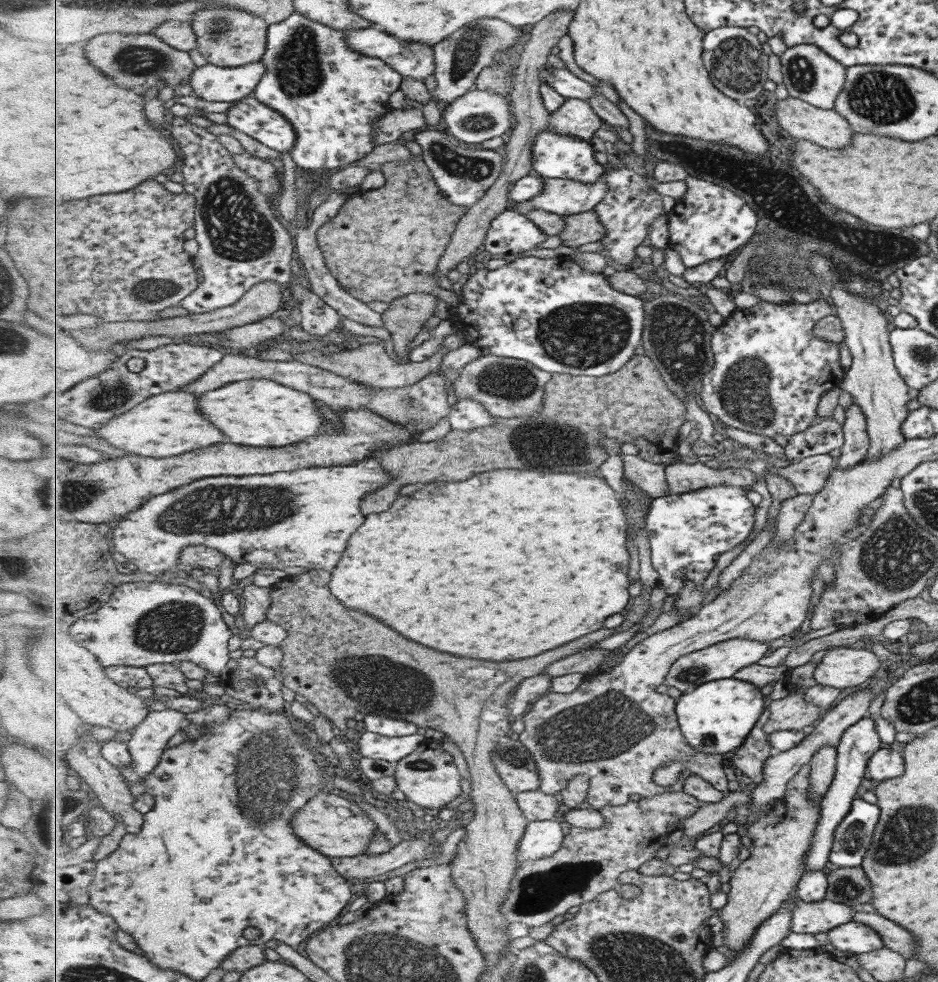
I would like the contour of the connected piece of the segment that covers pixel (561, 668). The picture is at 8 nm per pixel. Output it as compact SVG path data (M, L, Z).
M599 647L579 651L577 654L558 660L555 664L550 664L543 673L551 675L553 678L573 673L591 674L607 660L609 654L611 654L610 650Z

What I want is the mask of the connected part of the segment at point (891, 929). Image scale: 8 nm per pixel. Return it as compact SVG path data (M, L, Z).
M856 912L852 916L853 922L867 924L875 929L880 936L883 946L898 952L905 960L914 958L916 944L909 938L907 930L895 926L894 922L879 916L877 913Z

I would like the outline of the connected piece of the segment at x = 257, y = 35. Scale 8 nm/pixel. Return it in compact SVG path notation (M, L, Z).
M209 5L202 8L189 22L196 32L198 52L217 67L237 68L260 62L268 50L268 22L256 14L234 9Z

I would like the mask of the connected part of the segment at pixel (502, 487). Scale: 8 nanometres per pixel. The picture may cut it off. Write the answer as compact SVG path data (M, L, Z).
M507 468L479 473L463 481L429 483L410 495L403 495L391 510L371 514L369 520L365 520L365 524L357 530L357 536L351 538L345 560L341 560L332 572L331 589L343 604L349 604L349 608L369 612L391 628L397 628L403 636L441 652L495 662L536 657L547 650L563 647L563 644L580 639L585 634L591 635L601 630L609 616L625 612L632 601L632 596L629 596L632 583L627 576L631 564L631 554L627 550L627 528L628 515L620 495L597 473L545 474Z

